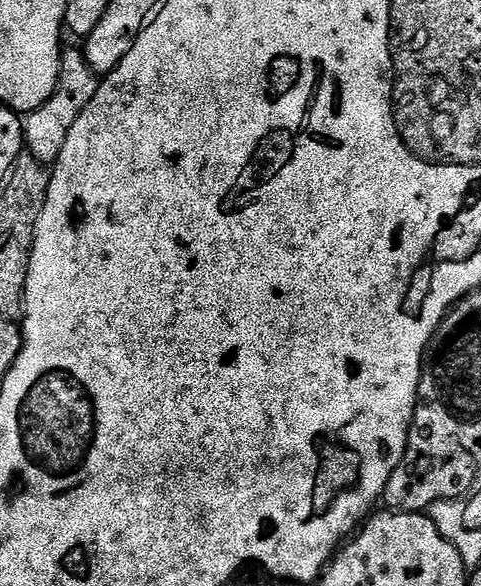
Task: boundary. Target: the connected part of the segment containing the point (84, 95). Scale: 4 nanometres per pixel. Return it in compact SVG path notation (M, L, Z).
M66 49L61 55L61 71L55 92L47 104L24 115L25 149L35 160L52 164L59 160L59 152L63 152L63 144L67 144L67 136L71 136L71 128L75 120L95 100L95 92L99 85L99 75L93 71L91 64L85 59L84 49Z

